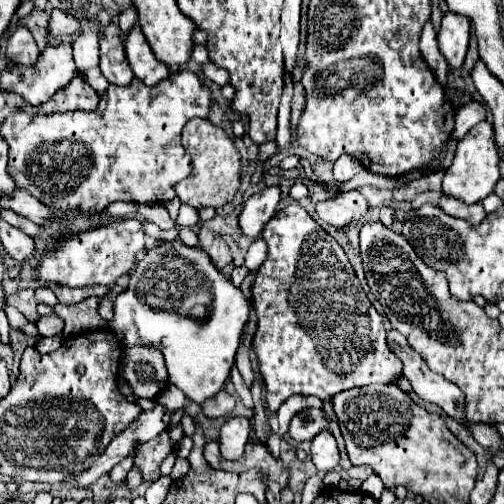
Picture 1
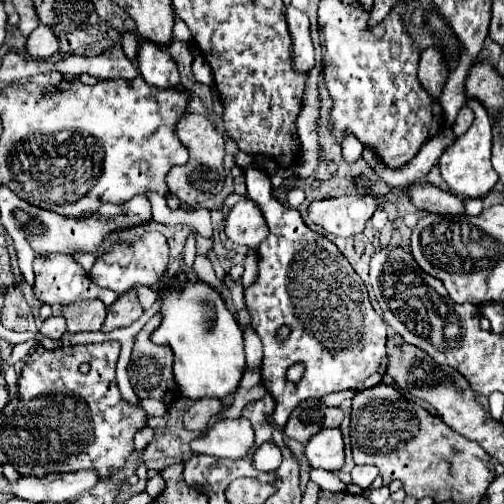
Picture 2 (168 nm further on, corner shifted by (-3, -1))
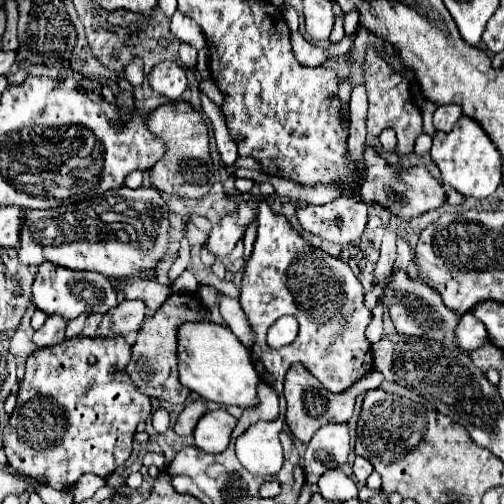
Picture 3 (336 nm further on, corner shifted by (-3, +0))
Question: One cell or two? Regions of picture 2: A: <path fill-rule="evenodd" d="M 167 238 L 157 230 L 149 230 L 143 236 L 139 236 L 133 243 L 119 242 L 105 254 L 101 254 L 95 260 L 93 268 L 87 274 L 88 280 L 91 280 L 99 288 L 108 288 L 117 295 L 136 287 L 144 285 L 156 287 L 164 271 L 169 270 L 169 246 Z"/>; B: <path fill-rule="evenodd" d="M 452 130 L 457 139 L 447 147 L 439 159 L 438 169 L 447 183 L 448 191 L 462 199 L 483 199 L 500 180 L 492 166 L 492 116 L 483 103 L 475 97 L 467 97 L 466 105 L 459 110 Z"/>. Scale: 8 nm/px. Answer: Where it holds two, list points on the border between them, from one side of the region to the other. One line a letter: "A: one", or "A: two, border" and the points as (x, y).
A: one
B: two, border (465, 105), (472, 110), (474, 119), (470, 126), (457, 137)

